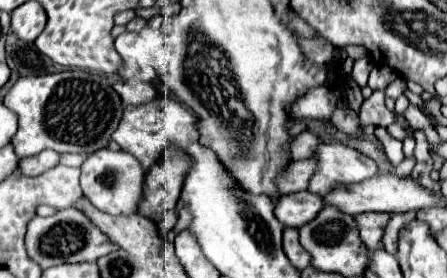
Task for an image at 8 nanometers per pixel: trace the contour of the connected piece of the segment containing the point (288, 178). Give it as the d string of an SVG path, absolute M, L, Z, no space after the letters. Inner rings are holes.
M304 158L298 162L292 162L288 166L288 170L284 172L284 176L278 180L280 192L282 194L290 194L290 192L300 192L300 190L308 190L308 182L314 176L316 170L316 158Z

